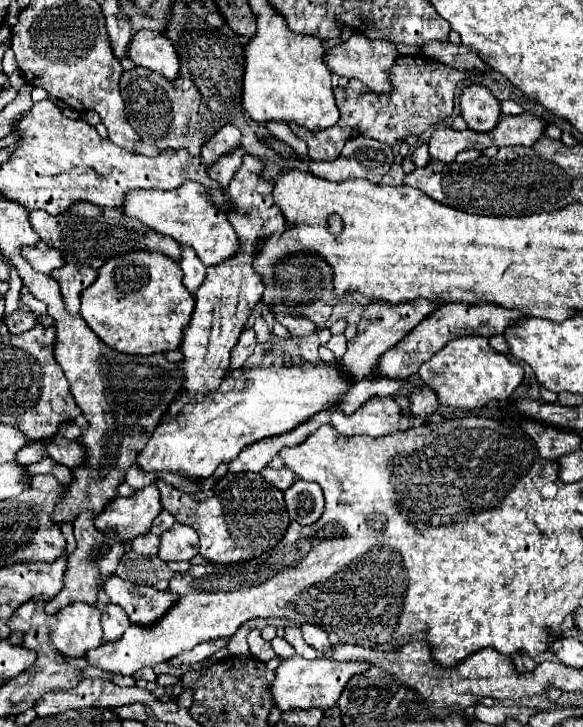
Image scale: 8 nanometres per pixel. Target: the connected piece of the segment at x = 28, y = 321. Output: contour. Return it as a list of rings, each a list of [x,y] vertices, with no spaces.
[[[14,311],[12,315],[8,315],[8,317],[4,319],[4,323],[8,325],[10,333],[24,333],[24,331],[32,329],[32,327],[34,327],[38,321],[36,321],[32,315],[28,315],[28,313]]]

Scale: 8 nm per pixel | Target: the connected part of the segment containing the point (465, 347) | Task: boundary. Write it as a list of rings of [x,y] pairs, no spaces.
[[[462,335],[444,345],[430,361],[422,363],[418,377],[430,385],[442,405],[460,409],[478,409],[488,401],[506,401],[520,385],[520,365],[496,353],[482,335]]]

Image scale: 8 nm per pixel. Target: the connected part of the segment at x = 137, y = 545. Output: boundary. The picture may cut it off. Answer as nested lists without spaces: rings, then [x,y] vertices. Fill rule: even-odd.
[[[146,533],[146,535],[140,535],[138,539],[134,539],[132,543],[132,549],[138,551],[138,553],[144,553],[144,555],[156,555],[158,553],[158,537],[152,533]]]

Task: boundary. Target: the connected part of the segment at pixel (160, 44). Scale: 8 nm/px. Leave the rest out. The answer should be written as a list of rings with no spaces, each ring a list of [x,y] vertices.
[[[136,31],[128,47],[128,57],[134,61],[134,65],[158,71],[166,79],[176,79],[178,75],[178,55],[172,43],[160,31]]]

